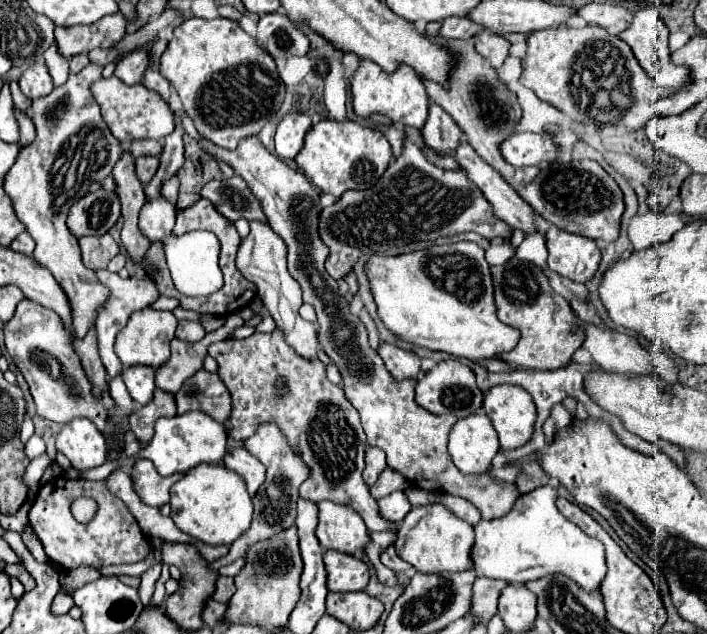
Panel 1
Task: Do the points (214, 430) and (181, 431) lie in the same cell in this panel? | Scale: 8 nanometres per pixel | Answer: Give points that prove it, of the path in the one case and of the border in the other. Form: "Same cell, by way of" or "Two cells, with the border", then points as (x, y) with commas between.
Same cell, by way of (197, 428)

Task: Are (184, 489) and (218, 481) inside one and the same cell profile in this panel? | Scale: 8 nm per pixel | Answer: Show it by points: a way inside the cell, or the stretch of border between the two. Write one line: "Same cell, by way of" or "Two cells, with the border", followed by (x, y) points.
Same cell, by way of (194, 486)

